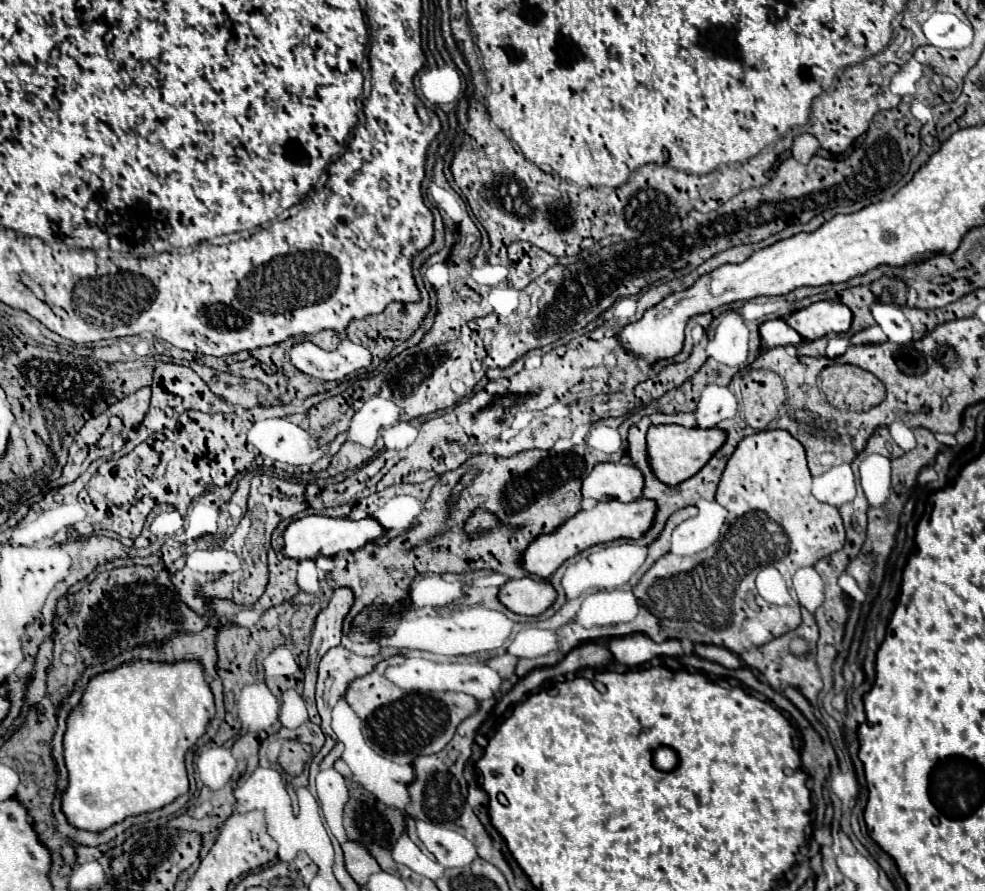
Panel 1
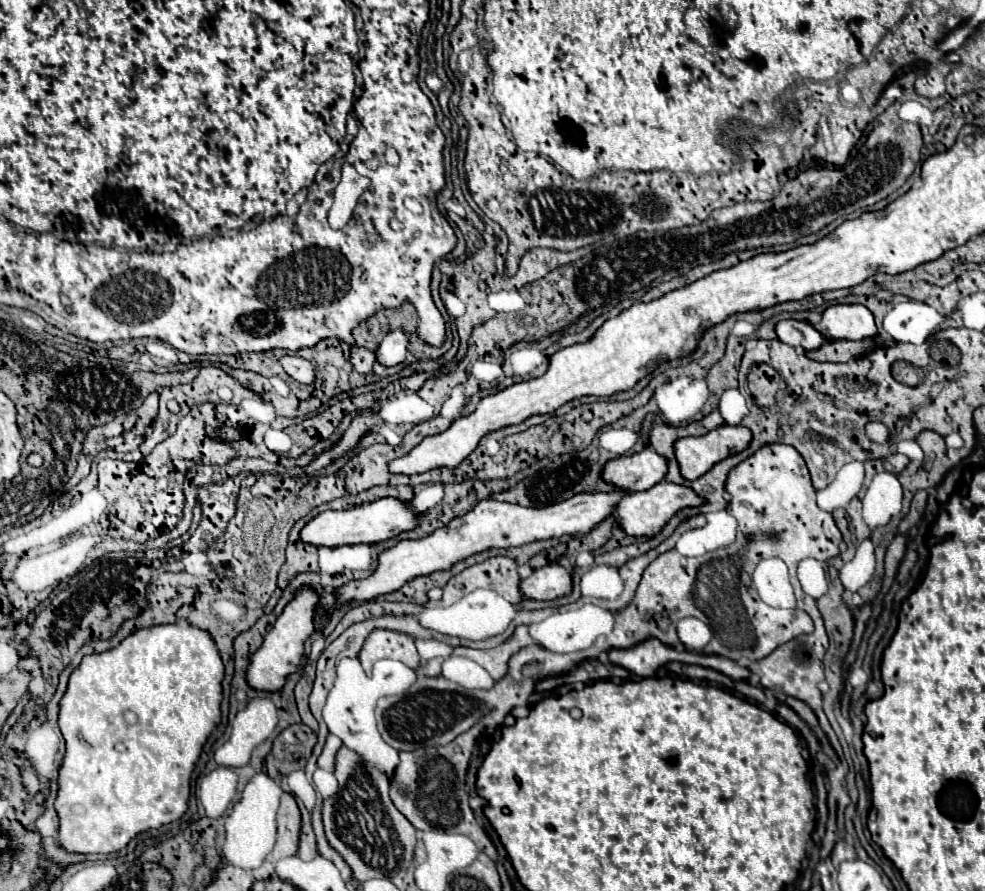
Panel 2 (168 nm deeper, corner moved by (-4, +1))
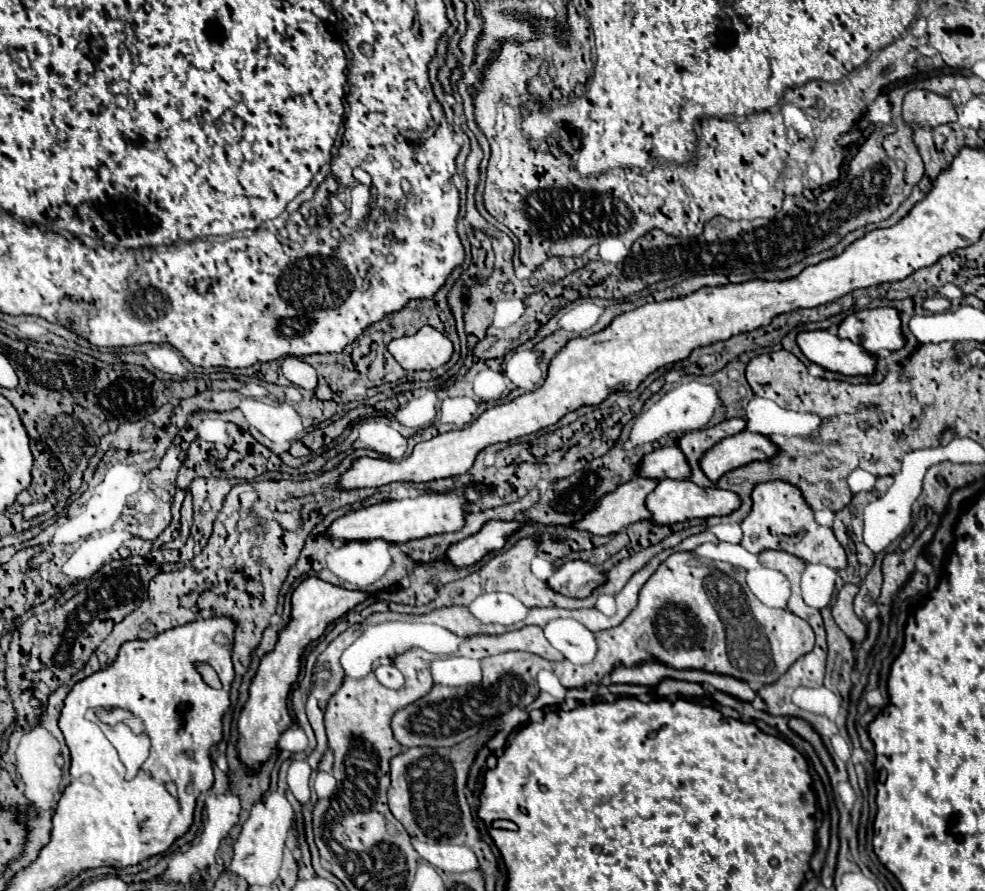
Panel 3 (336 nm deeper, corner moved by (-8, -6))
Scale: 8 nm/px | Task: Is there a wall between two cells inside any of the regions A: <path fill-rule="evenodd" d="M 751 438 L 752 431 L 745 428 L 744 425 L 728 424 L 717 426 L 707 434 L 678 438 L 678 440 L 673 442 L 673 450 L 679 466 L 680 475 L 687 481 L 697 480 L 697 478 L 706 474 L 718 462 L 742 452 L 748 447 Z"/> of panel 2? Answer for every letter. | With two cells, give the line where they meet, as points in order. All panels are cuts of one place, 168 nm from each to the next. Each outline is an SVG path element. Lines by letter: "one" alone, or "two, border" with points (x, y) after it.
A: one

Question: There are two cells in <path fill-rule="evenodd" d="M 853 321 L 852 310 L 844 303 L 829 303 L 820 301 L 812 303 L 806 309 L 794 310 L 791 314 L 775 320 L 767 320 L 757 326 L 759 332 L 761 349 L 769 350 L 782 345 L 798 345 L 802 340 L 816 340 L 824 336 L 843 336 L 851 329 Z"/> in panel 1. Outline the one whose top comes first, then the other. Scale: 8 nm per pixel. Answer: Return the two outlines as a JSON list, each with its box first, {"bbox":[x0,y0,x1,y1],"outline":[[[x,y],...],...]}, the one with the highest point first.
[{"bbox":[784,301,852,340],"outline":[[[820,301],[806,309],[794,310],[784,317],[786,323],[800,333],[803,340],[816,340],[824,336],[843,336],[851,329],[852,310],[844,303]]]},{"bbox":[757,318,802,350],"outline":[[[778,318],[775,320],[767,320],[765,323],[757,326],[759,332],[761,349],[769,350],[782,345],[798,345],[802,343],[802,336],[794,328],[790,327],[786,320]]]}]

